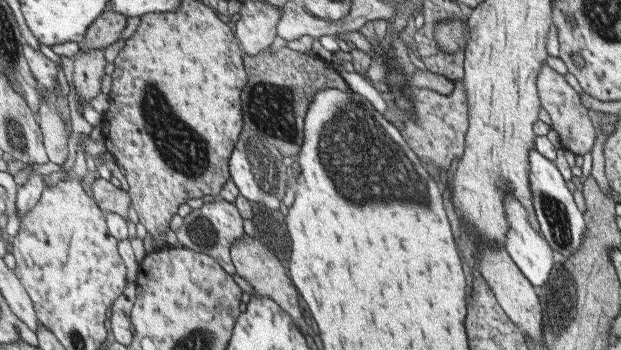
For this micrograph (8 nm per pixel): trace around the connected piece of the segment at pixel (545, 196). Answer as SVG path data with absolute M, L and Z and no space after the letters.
M536 149L529 150L529 189L532 192L533 209L537 218L538 232L544 237L554 252L559 252L566 259L574 253L581 243L584 232L583 213L578 211L571 195L571 186L566 183L551 160L544 158Z

